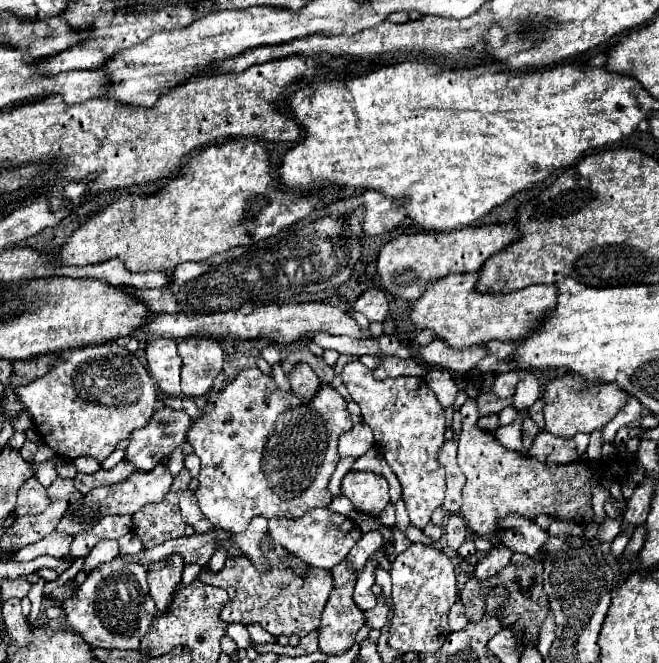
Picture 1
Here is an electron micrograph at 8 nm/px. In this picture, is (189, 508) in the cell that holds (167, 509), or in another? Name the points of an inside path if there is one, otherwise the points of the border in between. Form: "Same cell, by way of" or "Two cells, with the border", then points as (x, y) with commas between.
Two cells, with the border (187, 525), (184, 522), (184, 519), (181, 517), (181, 512), (179, 509), (179, 497), (183, 491), (189, 489)

